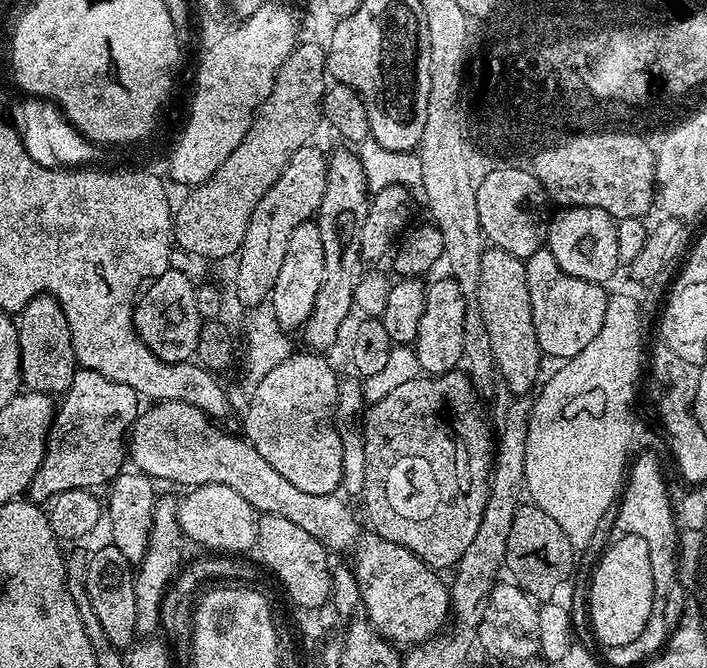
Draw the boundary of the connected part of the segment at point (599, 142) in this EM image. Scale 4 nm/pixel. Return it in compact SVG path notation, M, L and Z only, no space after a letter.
M598 133L587 139L575 140L572 135L562 139L561 144L547 146L537 151L531 158L530 171L538 178L549 201L570 208L597 208L606 210L613 220L626 218L644 218L647 212L654 208L657 199L657 182L652 176L655 166L655 156L650 156L648 147L640 140L632 139L629 135L614 136L608 133Z

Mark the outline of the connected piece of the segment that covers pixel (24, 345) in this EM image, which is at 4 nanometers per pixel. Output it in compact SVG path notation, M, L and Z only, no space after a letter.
M47 294L30 298L30 302L26 302L26 306L18 313L15 325L20 347L20 379L23 387L27 391L41 392L53 398L67 392L70 382L74 382L78 365L74 354L74 342L70 338L70 322L66 322L66 314L59 302Z

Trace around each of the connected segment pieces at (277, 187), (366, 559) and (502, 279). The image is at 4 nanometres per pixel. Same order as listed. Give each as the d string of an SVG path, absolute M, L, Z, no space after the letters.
M313 146L299 148L286 162L282 174L278 174L278 182L262 194L262 202L254 206L254 214L250 214L250 226L246 226L246 238L242 238L242 246L235 257L236 297L245 309L251 310L272 295L274 278L282 271L282 262L286 258L286 246L290 242L290 234L302 222L313 219L320 208L322 194L326 194L326 174L328 162L325 153L320 153Z
M162 400L146 408L137 415L126 440L126 452L131 463L132 460L136 463L133 464L135 471L146 473L156 482L177 480L188 488L203 484L230 486L257 513L269 512L278 518L287 518L294 526L302 526L329 553L352 552L350 567L356 575L365 617L389 644L425 644L443 629L440 627L444 623L449 623L449 585L445 581L443 584L436 577L439 575L410 550L386 542L377 532L365 530L339 495L306 494L298 486L290 486L289 480L282 478L252 444L239 435L223 432L207 414L186 402Z
M485 247L478 278L477 304L487 333L490 334L493 362L499 379L504 379L504 384L513 392L513 397L527 397L527 392L531 393L541 379L542 353L538 346L538 334L534 334L530 286L526 286L524 261L519 260L514 254L506 254L506 250L501 248Z

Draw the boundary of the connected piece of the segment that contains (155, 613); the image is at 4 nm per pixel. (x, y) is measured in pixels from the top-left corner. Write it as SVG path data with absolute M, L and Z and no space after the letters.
M157 499L156 509L152 515L152 533L148 539L148 549L134 572L136 581L134 604L138 614L136 634L140 638L152 638L157 635L160 628L160 607L164 592L170 586L170 582L175 578L177 572L180 571L182 561L185 559L184 544L186 545L186 540L181 533L180 523L176 517L176 505L175 499Z

